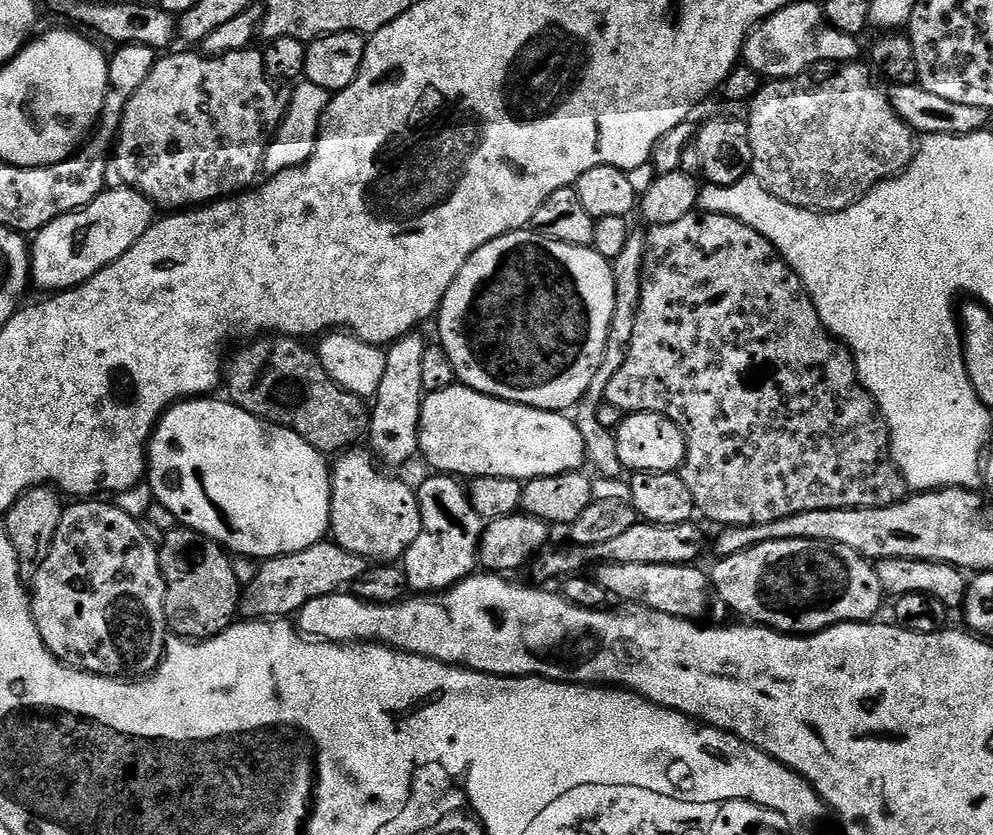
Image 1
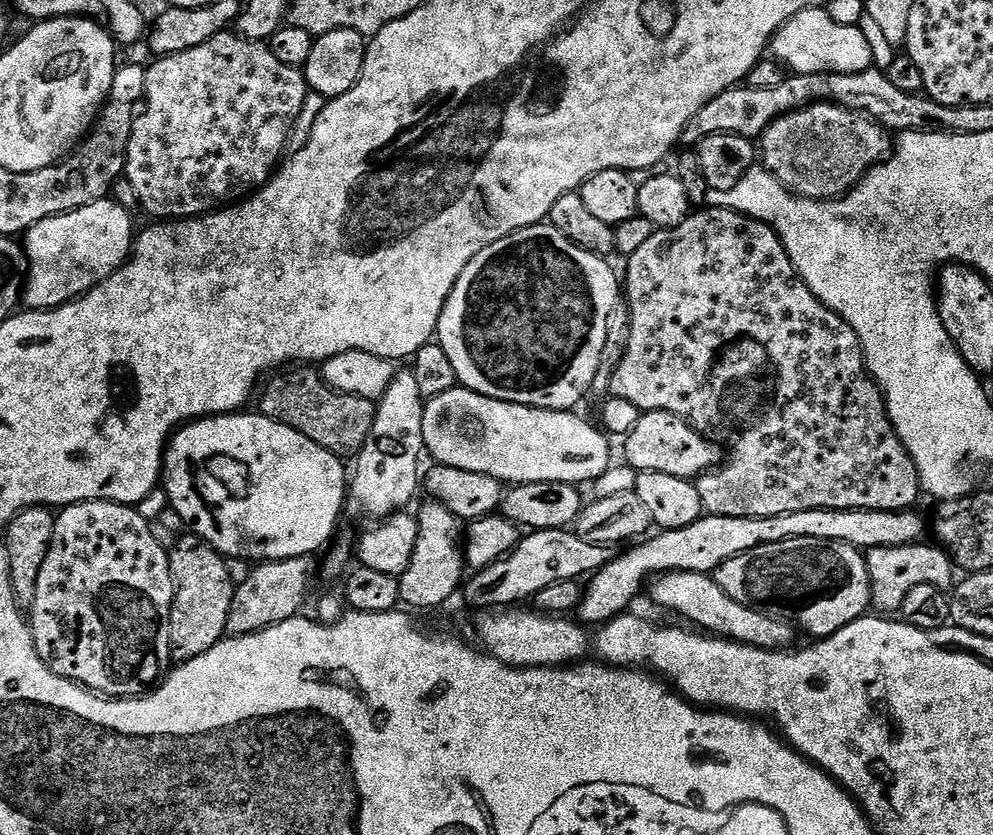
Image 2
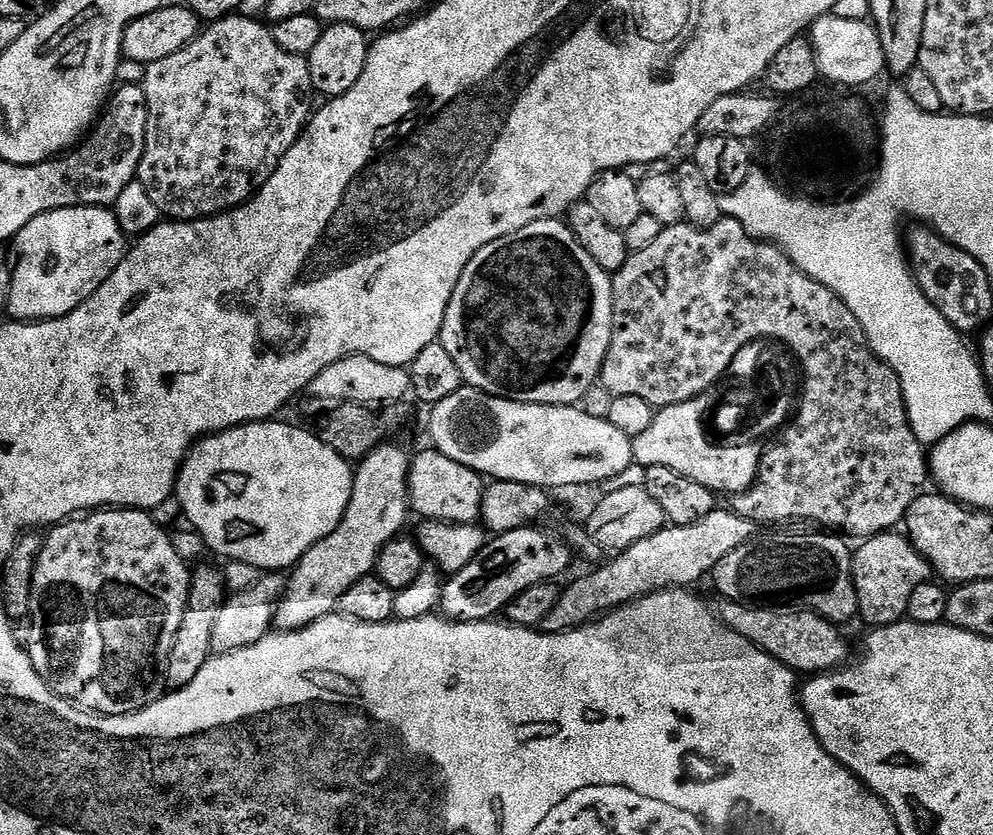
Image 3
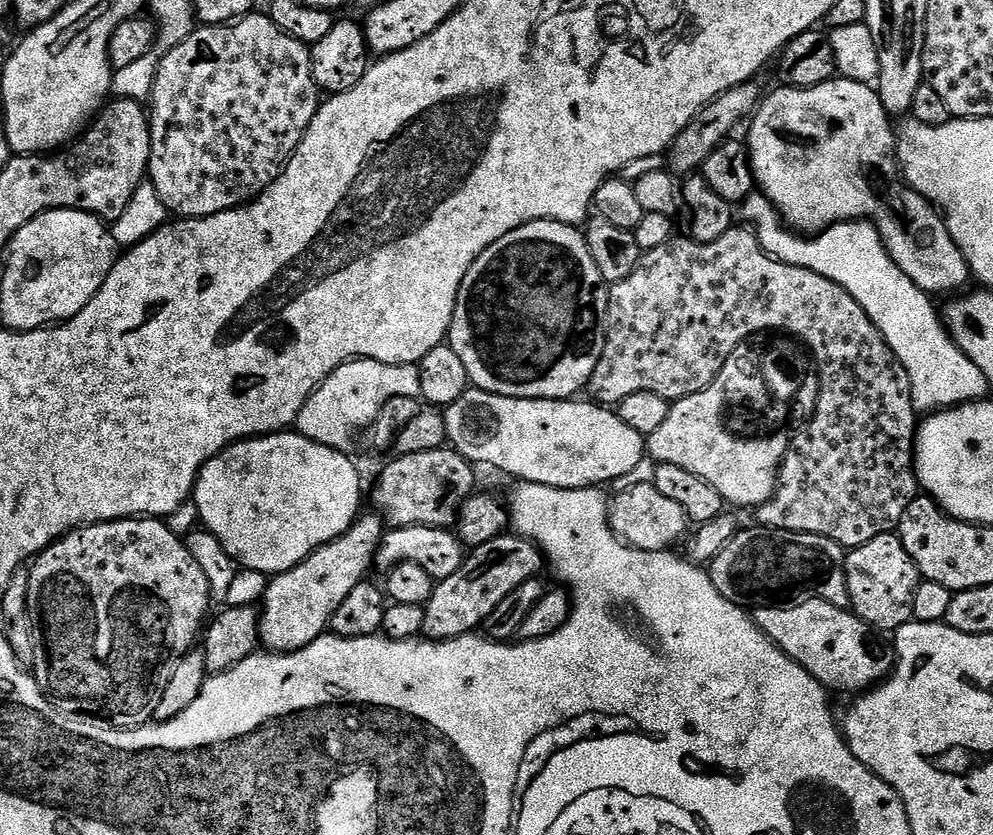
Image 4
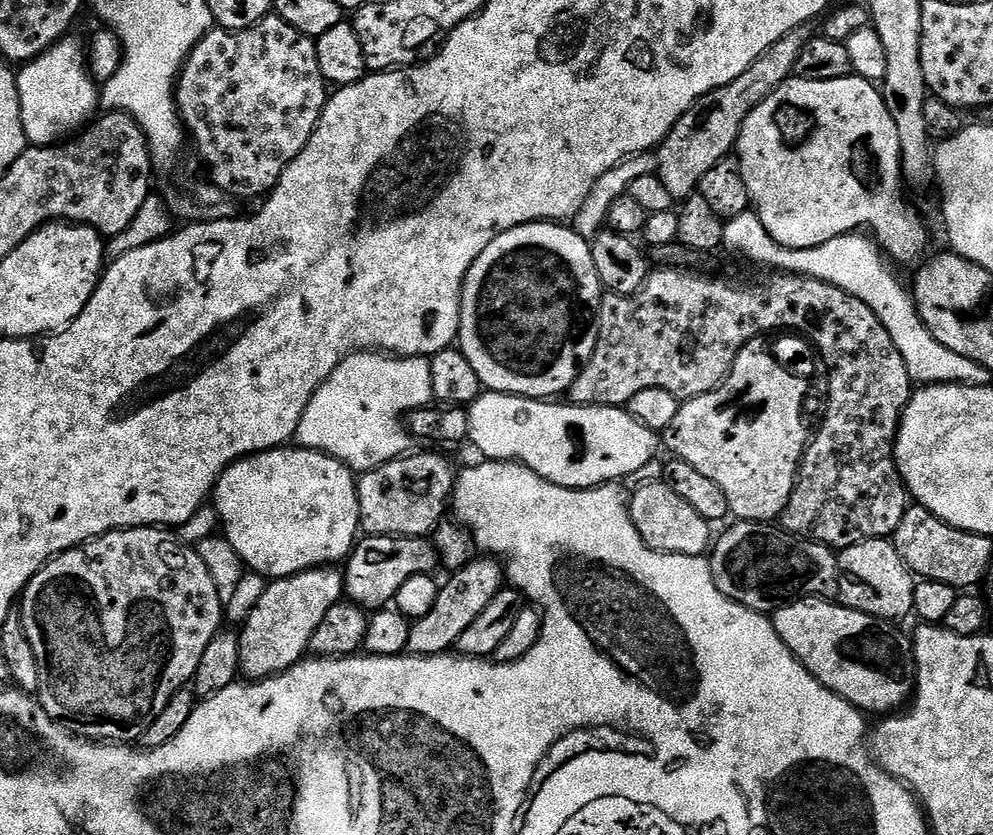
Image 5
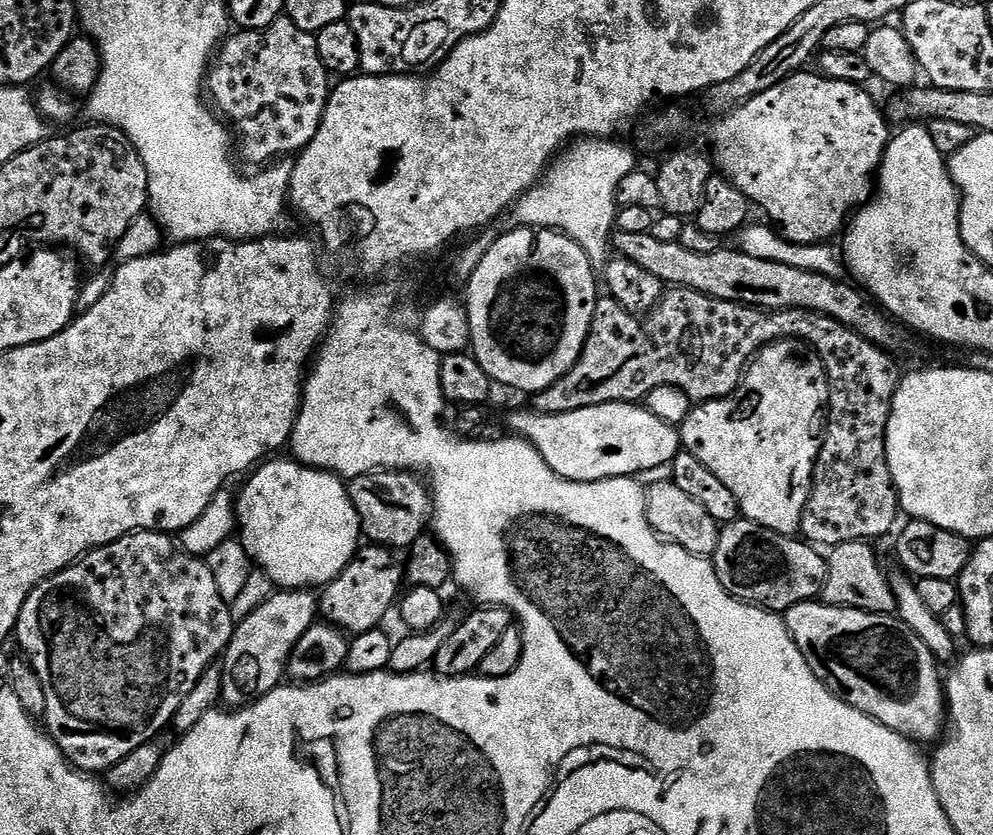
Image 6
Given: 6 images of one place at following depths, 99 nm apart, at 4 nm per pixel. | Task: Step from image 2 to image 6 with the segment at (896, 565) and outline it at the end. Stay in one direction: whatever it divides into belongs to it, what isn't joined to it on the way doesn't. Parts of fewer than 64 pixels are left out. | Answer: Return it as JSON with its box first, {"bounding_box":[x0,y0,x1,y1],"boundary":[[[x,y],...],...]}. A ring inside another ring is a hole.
{"bounding_box":[822,540,896,613],"boundary":[[[855,540],[837,544],[827,553],[828,573],[822,593],[823,603],[833,604],[836,608],[857,608],[863,612],[895,613],[896,599],[889,573],[884,573],[872,548],[875,547],[867,540]]]}

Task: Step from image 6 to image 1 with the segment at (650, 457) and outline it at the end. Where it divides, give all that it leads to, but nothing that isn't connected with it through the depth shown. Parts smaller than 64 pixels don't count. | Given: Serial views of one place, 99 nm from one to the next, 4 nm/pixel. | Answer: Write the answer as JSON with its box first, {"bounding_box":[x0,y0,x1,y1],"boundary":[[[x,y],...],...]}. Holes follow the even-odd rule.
{"bounding_box":[419,382,586,482],"boundary":[[[459,382],[446,390],[438,390],[437,392],[430,392],[425,395],[424,405],[420,411],[419,451],[422,453],[422,456],[424,452],[424,456],[428,459],[428,464],[432,467],[432,470],[440,474],[451,474],[457,478],[465,478],[464,476],[468,476],[467,478],[501,476],[502,478],[514,478],[521,482],[527,482],[539,476],[553,476],[554,474],[562,474],[563,472],[579,472],[586,464],[582,434],[578,434],[578,426],[572,421],[571,415],[563,412],[547,412],[541,408],[531,408],[525,404],[511,404],[505,400],[499,400],[493,396],[482,394],[473,388],[466,388]]]}

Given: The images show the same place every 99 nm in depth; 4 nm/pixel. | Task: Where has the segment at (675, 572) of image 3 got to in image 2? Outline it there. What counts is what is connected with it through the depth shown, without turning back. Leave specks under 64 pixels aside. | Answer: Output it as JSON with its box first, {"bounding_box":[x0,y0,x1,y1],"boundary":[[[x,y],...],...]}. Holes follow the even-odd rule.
{"bounding_box":[578,508,924,626],"boundary":[[[819,508],[818,510],[802,510],[801,512],[795,512],[794,514],[778,514],[778,518],[722,518],[721,516],[710,516],[710,515],[705,514],[705,515],[701,516],[701,518],[698,522],[694,522],[693,524],[691,524],[690,526],[686,526],[682,530],[670,530],[669,532],[661,531],[659,534],[656,534],[656,535],[660,535],[660,536],[654,537],[655,535],[653,535],[651,538],[645,539],[643,542],[637,543],[635,546],[632,546],[632,547],[637,546],[637,548],[632,548],[629,550],[629,552],[622,553],[621,556],[620,556],[620,553],[613,555],[612,561],[610,561],[606,566],[602,566],[600,568],[600,571],[591,573],[590,579],[587,581],[586,587],[584,589],[584,597],[581,598],[580,605],[578,607],[578,620],[579,620],[579,623],[584,626],[589,626],[588,624],[592,624],[591,626],[603,626],[603,625],[607,624],[608,621],[615,620],[616,617],[625,615],[625,613],[627,613],[629,611],[629,609],[631,609],[628,607],[630,607],[631,604],[635,602],[636,595],[638,595],[639,592],[643,590],[643,588],[645,591],[646,585],[653,578],[658,577],[658,576],[662,576],[666,572],[706,572],[706,573],[712,574],[712,573],[715,573],[715,570],[718,566],[722,566],[722,562],[726,562],[730,558],[734,558],[735,556],[737,556],[738,554],[742,554],[746,550],[754,550],[760,544],[773,544],[774,542],[782,542],[783,540],[789,540],[790,538],[818,538],[819,540],[829,540],[830,542],[842,542],[843,544],[849,544],[850,546],[854,546],[855,548],[859,548],[861,550],[867,550],[870,548],[889,548],[890,546],[902,546],[903,544],[914,544],[914,543],[917,543],[917,541],[919,541],[921,539],[921,537],[923,537],[923,536],[920,536],[923,534],[923,532],[924,532],[924,520],[922,517],[919,516],[918,513],[916,513],[916,510],[905,510],[903,512],[875,512],[874,510],[866,510],[865,508],[855,508],[854,510],[834,510],[833,508]]]}

